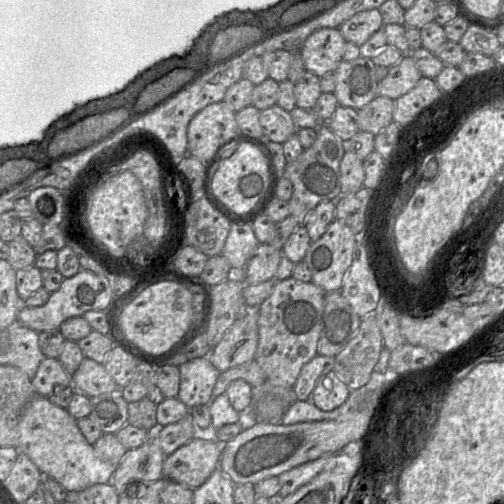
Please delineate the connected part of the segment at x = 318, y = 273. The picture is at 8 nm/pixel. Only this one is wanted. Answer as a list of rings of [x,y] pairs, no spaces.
[[[335,219],[317,241],[312,241],[304,257],[312,273],[312,282],[327,293],[340,291],[353,261],[355,245],[356,234],[344,221]]]

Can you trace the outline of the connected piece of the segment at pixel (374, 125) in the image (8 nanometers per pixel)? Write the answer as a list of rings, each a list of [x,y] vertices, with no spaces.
[[[376,96],[370,103],[358,110],[359,130],[378,134],[393,122],[394,101],[388,97]]]

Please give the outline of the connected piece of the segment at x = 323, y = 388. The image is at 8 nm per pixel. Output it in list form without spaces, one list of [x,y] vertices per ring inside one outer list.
[[[332,370],[318,378],[309,400],[320,410],[332,411],[347,400],[350,391]]]

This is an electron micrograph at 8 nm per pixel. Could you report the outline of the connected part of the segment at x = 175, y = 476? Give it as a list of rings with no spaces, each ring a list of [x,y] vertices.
[[[194,437],[165,457],[163,476],[196,489],[219,468],[223,444]]]

